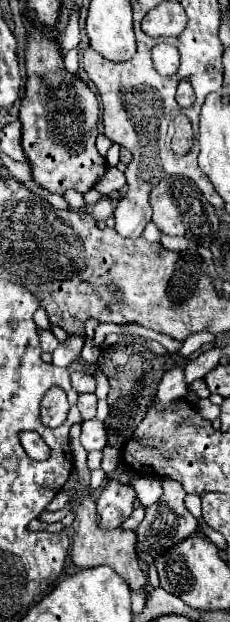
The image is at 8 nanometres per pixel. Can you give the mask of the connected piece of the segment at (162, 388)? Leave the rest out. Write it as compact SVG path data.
M171 365L167 373L163 375L157 391L157 409L165 409L173 399L183 397L187 393L185 383L185 365Z

